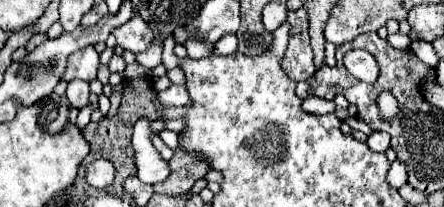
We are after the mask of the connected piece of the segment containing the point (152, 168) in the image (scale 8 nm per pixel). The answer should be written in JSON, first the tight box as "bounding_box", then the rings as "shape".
{"bounding_box":[133,121,169,185],"shape":[[[139,121],[133,131],[133,149],[135,149],[135,163],[137,163],[137,177],[143,183],[155,185],[169,177],[167,161],[157,153],[157,149],[149,143],[153,131],[149,129],[149,121]]]}

